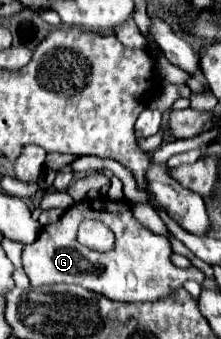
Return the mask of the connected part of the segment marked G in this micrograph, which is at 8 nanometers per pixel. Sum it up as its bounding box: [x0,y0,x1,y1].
[24,200,204,302]

